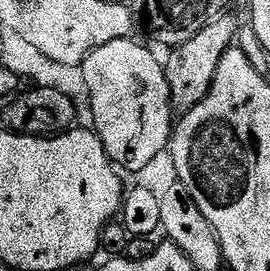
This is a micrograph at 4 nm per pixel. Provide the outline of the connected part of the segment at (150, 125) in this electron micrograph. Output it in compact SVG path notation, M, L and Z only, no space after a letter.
M132 37L111 40L105 50L90 58L88 85L93 91L101 143L118 167L145 170L161 153L166 153L175 127L175 111L162 59Z

